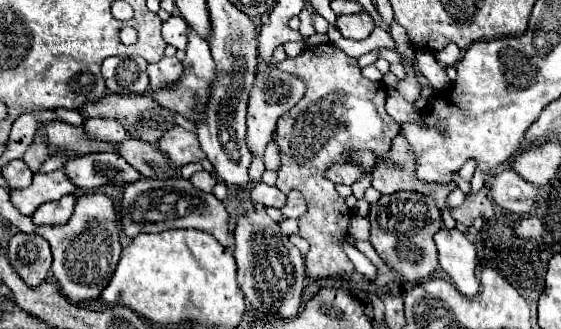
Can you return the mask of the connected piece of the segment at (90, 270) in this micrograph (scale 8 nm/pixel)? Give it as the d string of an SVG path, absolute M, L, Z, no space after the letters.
M82 194L76 202L72 218L64 226L38 226L36 232L52 246L52 272L62 294L76 304L98 298L104 286L108 286L122 250L114 198L108 194Z

